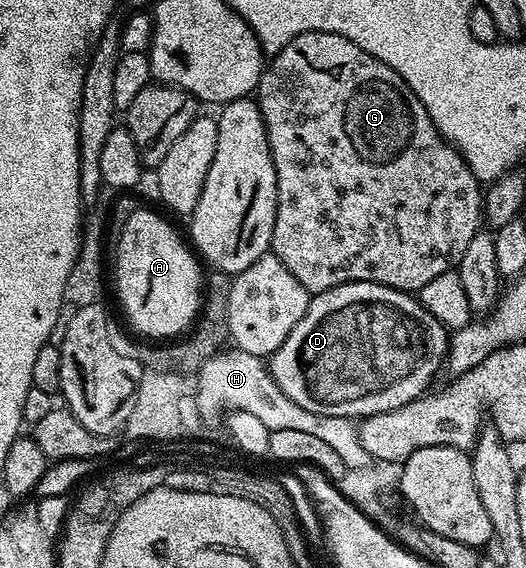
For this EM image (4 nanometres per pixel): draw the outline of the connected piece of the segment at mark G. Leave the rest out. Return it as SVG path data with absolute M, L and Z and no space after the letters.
M310 31L290 39L290 43L282 47L282 51L275 53L260 76L254 97L262 111L276 172L276 218L270 253L282 262L286 271L294 275L294 279L298 279L298 283L302 283L302 287L306 287L310 295L330 291L351 281L373 281L386 287L418 291L426 287L430 279L459 266L462 251L470 247L470 239L474 239L474 235L482 229L482 185L455 145L440 136L426 107L418 99L418 95L410 91L398 71L374 59L374 55L362 51L362 47L358 47L350 39L342 39L342 35Z

